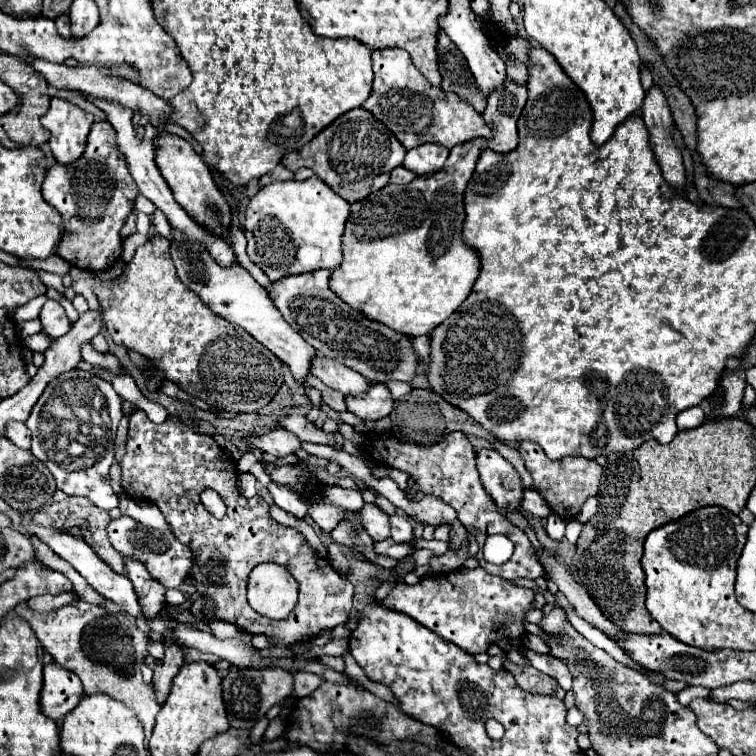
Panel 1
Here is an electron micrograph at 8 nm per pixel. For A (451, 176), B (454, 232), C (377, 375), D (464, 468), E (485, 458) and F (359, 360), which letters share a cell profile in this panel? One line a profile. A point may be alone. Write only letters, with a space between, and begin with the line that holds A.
A B
C F
D
E

